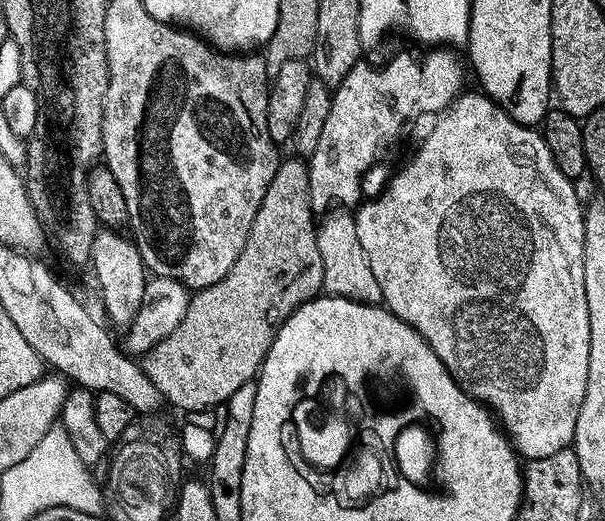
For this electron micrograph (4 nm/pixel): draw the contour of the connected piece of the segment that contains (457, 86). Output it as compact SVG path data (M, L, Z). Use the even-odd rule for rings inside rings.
M411 46L408 52L399 52L392 60L384 62L380 68L374 68L371 64L365 64L365 62L358 62L353 66L345 78L338 87L334 89L331 97L331 105L329 106L329 119L325 121L324 129L321 130L320 141L317 142L317 147L311 157L307 160L307 173L309 174L309 190L310 190L310 202L312 211L317 214L326 213L329 209L338 209L339 207L351 208L354 207L361 199L362 194L360 192L360 181L363 175L366 174L372 165L378 163L386 150L387 146L394 140L398 130L399 124L403 124L406 120L415 120L418 116L431 116L434 117L436 114L450 108L451 103L454 102L456 96L460 95L464 91L465 85L463 85L463 68L465 72L465 64L462 59L458 60L454 56L452 49L447 46Z

